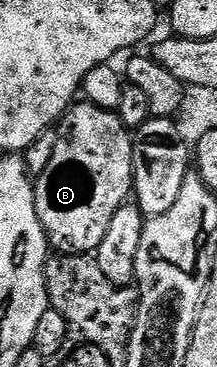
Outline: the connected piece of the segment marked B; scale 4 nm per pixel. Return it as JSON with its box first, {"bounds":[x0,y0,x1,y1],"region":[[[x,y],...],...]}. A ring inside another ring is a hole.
{"bounds":[35,103,134,255],"region":[[[88,103],[74,104],[56,130],[55,155],[35,181],[35,207],[57,253],[89,255],[103,243],[115,211],[127,204],[134,192],[133,138],[114,110]]]}

